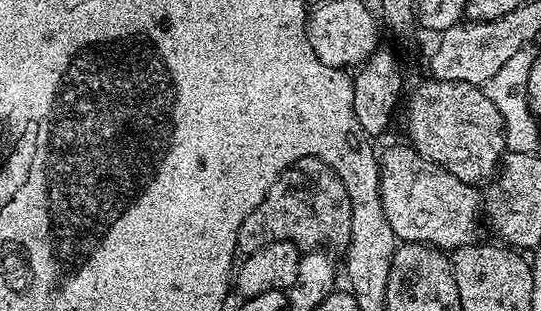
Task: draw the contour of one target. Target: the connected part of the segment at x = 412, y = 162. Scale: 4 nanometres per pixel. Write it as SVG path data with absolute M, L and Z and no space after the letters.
M408 145L389 147L385 152L380 152L379 168L381 171L381 208L401 243L425 243L428 247L452 249L478 242L477 223L479 227L483 199L474 184L459 181L459 177L435 165L435 161L427 161L427 157L423 157L416 149Z

